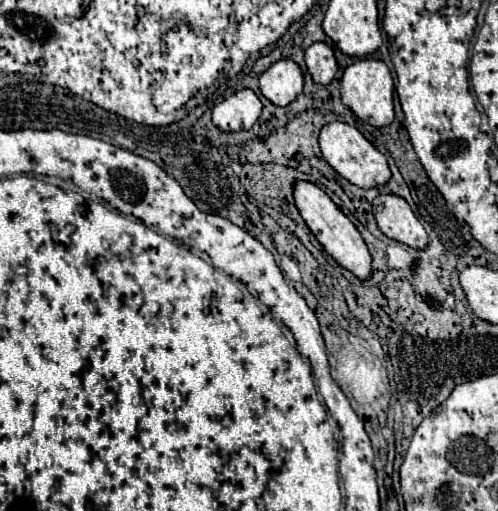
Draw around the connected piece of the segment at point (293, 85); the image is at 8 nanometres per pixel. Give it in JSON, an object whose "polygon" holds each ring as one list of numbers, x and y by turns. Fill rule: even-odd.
{"polygon":[[277,60,259,76,259,90,277,106,287,106,303,90,301,68,293,60]]}

